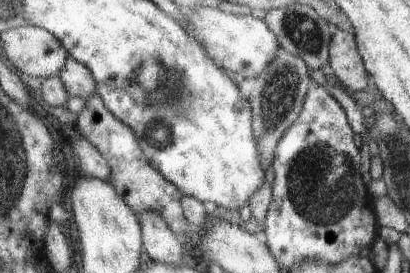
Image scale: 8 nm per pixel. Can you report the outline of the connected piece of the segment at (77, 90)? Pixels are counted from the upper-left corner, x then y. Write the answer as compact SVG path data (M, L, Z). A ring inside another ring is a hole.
M68 58L58 77L71 97L81 97L86 100L86 97L95 93L93 73L74 58Z

